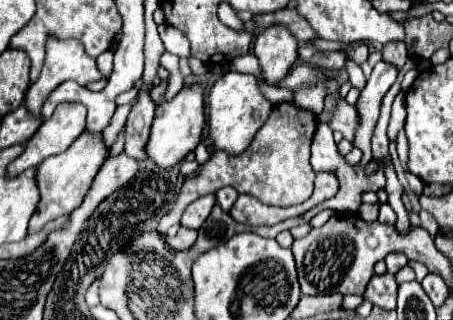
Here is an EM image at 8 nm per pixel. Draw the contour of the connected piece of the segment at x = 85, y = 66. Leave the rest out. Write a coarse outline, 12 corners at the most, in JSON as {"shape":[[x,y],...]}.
{"shape":[[47,39],[45,65],[25,93],[41,119],[53,87],[103,79],[95,59],[75,39]]}

